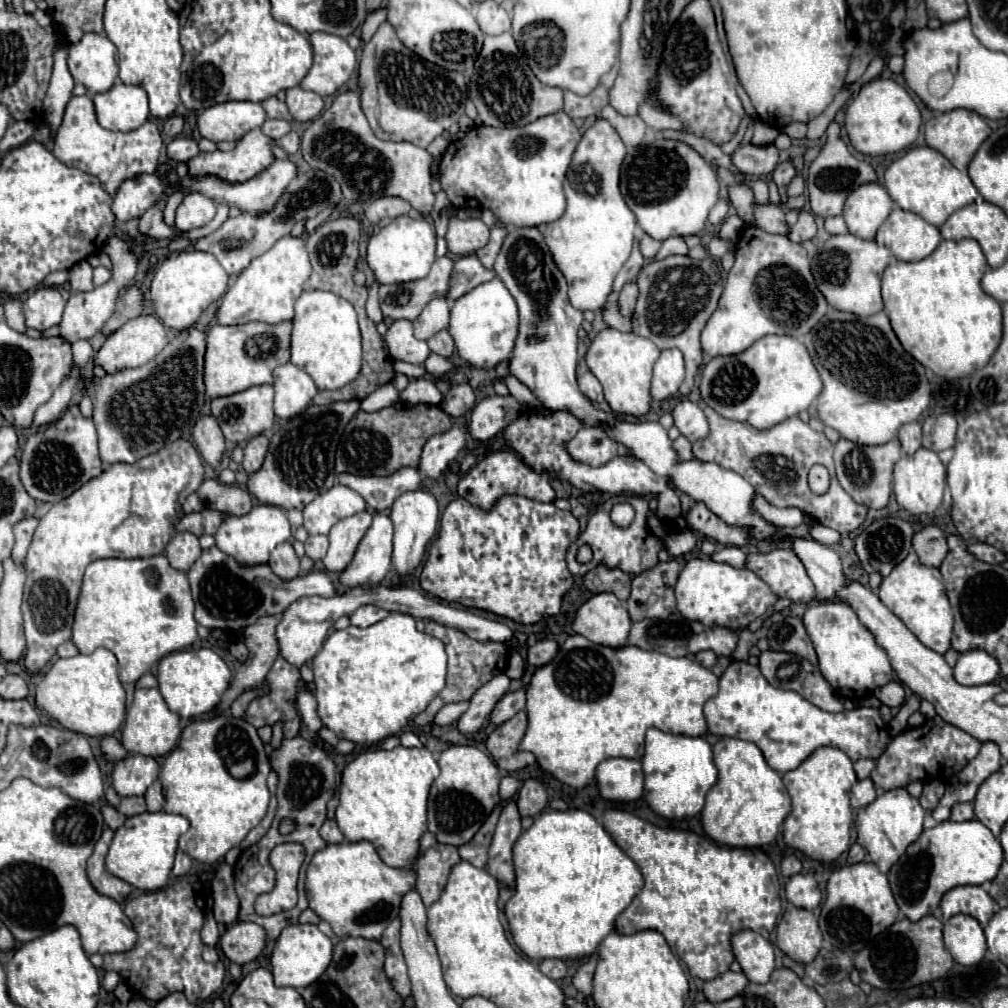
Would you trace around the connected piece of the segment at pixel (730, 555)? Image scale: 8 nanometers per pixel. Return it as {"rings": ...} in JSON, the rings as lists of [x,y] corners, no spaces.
{"rings":[[[723,547],[711,555],[713,561],[727,563],[733,567],[745,567],[745,553],[739,547]]]}

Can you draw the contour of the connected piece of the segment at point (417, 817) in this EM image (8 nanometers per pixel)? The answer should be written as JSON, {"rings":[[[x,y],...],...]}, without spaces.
{"rings":[[[397,745],[391,751],[365,751],[343,771],[337,825],[350,842],[371,841],[379,857],[391,867],[411,867],[419,839],[427,831],[427,803],[439,765],[431,751]]]}

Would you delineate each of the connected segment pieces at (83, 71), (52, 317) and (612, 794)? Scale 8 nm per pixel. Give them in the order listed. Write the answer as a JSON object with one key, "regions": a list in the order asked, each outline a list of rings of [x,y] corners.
{"regions":[[[[85,33],[75,45],[69,45],[69,71],[75,83],[85,85],[89,95],[109,91],[117,79],[115,45],[105,33]]],[[[39,287],[35,289],[23,303],[27,327],[45,331],[61,323],[65,299],[55,287]]],[[[605,759],[595,771],[599,795],[609,801],[635,801],[643,795],[643,769],[633,759]]]]}

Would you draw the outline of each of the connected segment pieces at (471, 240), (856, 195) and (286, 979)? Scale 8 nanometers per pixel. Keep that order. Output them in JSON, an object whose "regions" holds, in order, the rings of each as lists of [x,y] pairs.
{"regions":[[[[451,205],[447,247],[453,255],[471,255],[489,241],[489,227],[481,219],[459,219],[457,209]]],[[[865,183],[857,187],[845,201],[843,217],[849,233],[861,239],[875,239],[879,225],[889,217],[893,201],[883,185]]],[[[289,925],[285,931],[281,931],[273,955],[271,955],[271,971],[275,977],[277,987],[307,987],[313,981],[317,981],[327,965],[331,963],[333,955],[333,943],[327,935],[323,935],[317,925]]]]}

